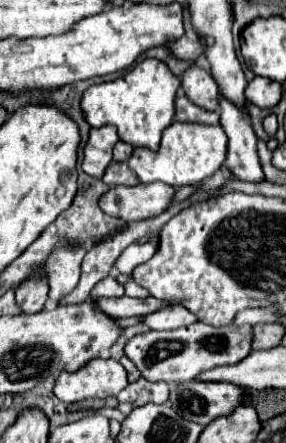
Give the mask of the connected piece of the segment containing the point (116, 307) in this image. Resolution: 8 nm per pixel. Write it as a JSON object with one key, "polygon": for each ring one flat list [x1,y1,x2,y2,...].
{"polygon":[[97,297,97,299,89,299,89,301,93,301,93,305,97,305,97,309,101,309,101,313,109,313,111,317,141,317,141,315,149,315,167,305,165,301,159,301,155,297,147,297,147,299]]}

